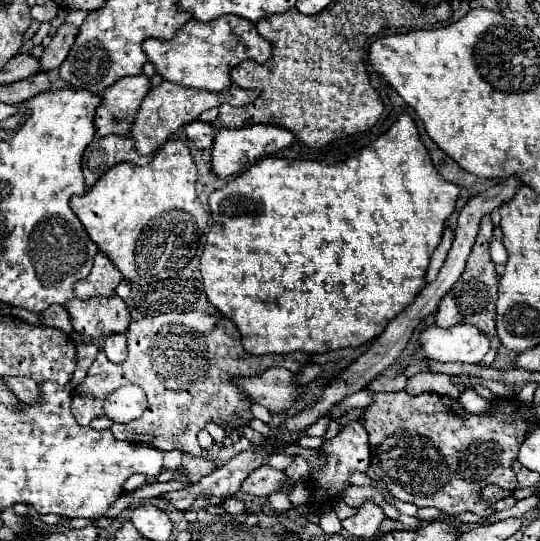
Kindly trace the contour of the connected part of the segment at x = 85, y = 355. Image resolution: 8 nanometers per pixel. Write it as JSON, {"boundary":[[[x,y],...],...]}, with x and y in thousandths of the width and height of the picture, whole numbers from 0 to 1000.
{"boundary":[[[172,634],[143,638],[143,671],[146,671],[146,678],[143,678],[143,686],[139,686],[135,701],[131,701],[135,715],[143,715],[143,712],[154,708],[154,701],[157,701],[161,686],[176,665],[181,649],[181,640]]]}

